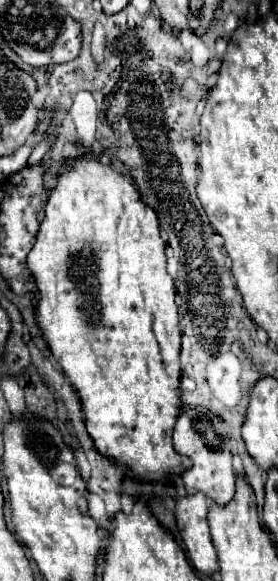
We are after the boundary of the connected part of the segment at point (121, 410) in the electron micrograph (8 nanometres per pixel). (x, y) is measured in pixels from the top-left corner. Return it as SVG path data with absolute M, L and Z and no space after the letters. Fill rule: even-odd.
M78 145L76 147L76 157L68 159L68 167L66 171L62 171L60 175L56 175L56 187L52 187L48 191L48 201L44 207L44 219L40 223L40 231L36 235L36 243L32 247L32 251L28 253L28 269L36 279L36 289L38 289L38 301L36 301L36 319L38 319L38 327L42 337L46 339L52 355L56 357L56 361L60 363L64 375L70 379L70 383L78 389L78 397L82 401L84 407L84 417L86 417L86 429L90 433L90 437L94 439L96 449L102 455L112 457L114 461L122 461L128 465L128 469L134 473L136 479L144 479L144 481L164 481L164 479L172 479L174 475L182 473L182 469L186 469L186 459L180 457L174 447L172 447L172 429L178 417L178 383L180 383L180 317L178 317L178 305L176 305L176 289L174 289L174 279L170 277L168 269L166 269L166 243L160 235L160 221L154 213L154 209L150 209L148 205L144 205L138 187L134 183L134 179L128 173L122 173L116 165L112 163L102 163L98 159L96 153L92 153L90 149ZM79 261L84 266L89 266L91 261L94 271L85 278L91 282L92 291L96 295L94 303L88 303L88 299L84 297L84 291L78 286L77 279L73 274L72 267Z

